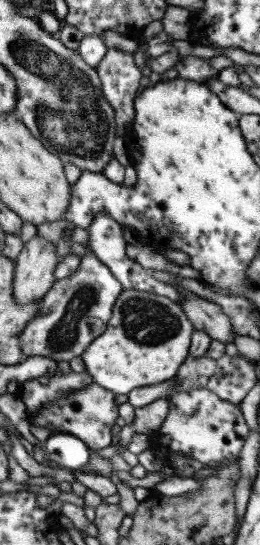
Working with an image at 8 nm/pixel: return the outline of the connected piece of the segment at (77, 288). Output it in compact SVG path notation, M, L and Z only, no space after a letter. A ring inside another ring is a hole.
M87 244L85 247L87 247L87 252L79 258L77 270L67 279L56 280L52 284L52 288L39 300L39 316L29 320L29 324L21 332L19 337L21 337L21 352L23 352L24 358L37 355L49 357L57 362L61 360L70 362L75 356L81 356L83 351L87 349L87 346L101 332L105 332L105 328L107 328L109 319L112 316L113 305L124 288L109 268L107 268L107 265L103 264L93 254L93 250Z

